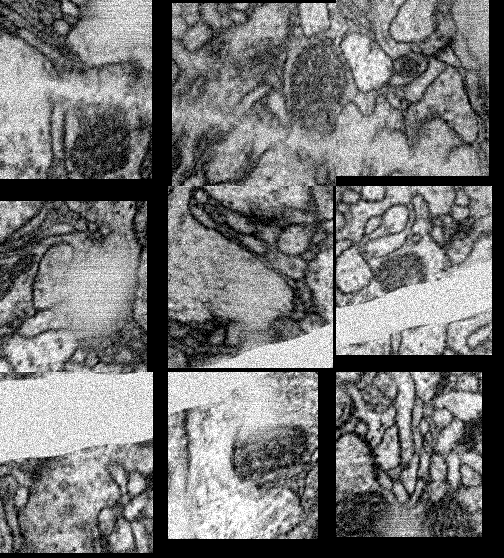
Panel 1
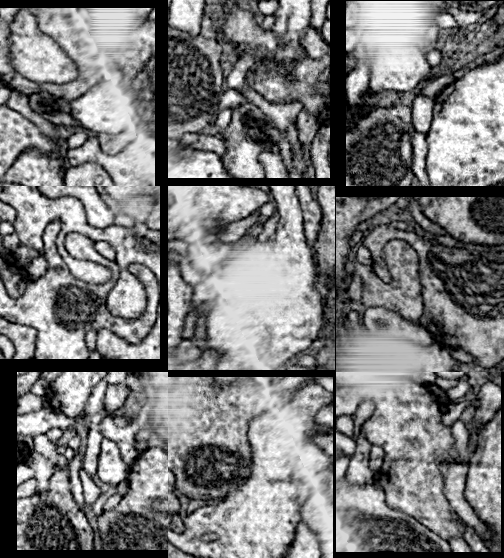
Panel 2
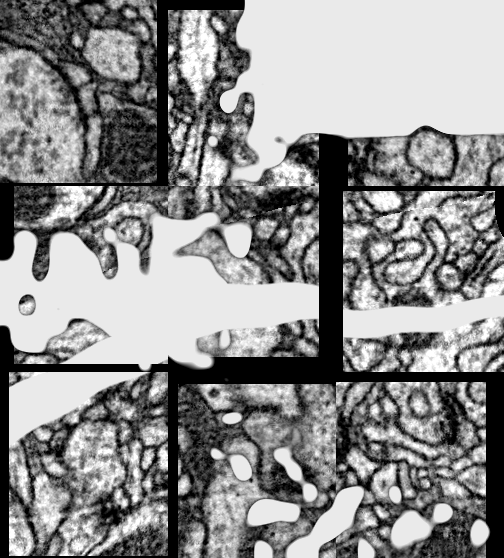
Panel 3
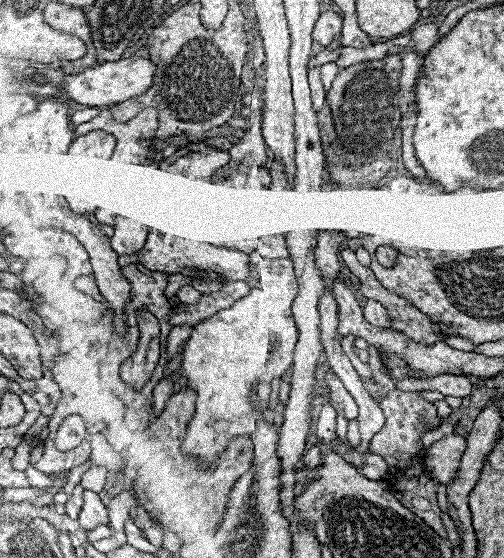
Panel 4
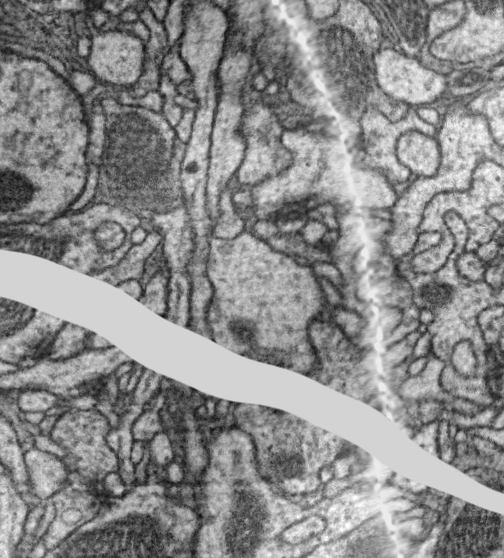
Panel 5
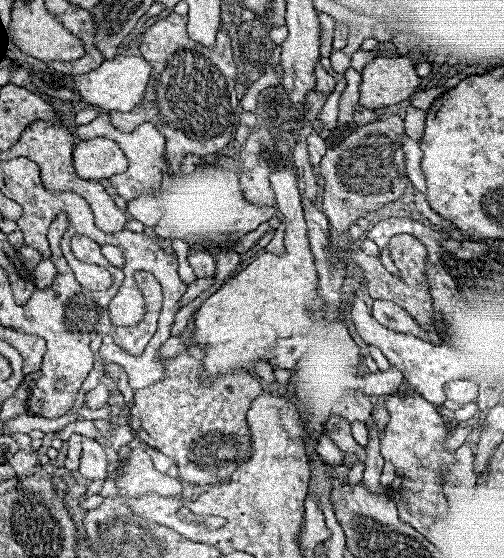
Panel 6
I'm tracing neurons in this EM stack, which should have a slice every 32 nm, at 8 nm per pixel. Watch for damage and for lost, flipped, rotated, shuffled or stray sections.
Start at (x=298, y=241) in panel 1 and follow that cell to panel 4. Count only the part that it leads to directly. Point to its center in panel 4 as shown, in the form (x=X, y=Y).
(x=187, y=294)

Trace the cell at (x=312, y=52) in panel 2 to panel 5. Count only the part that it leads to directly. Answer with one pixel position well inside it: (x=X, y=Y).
(x=174, y=68)

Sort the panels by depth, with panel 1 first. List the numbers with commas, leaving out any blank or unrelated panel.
1, 2, 6, 3, 5, 4

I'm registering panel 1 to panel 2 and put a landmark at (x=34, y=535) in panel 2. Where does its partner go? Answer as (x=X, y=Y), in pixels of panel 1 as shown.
(x=464, y=524)

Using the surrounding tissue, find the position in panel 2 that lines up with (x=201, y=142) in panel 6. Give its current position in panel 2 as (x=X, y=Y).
(x=180, y=125)

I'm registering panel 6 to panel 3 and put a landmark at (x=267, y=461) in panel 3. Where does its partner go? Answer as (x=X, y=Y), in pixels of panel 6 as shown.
(x=237, y=431)

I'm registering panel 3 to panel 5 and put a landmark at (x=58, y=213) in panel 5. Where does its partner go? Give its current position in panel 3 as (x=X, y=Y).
(x=80, y=219)

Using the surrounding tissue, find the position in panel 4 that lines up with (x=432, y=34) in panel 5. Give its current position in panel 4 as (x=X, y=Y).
(x=84, y=36)

